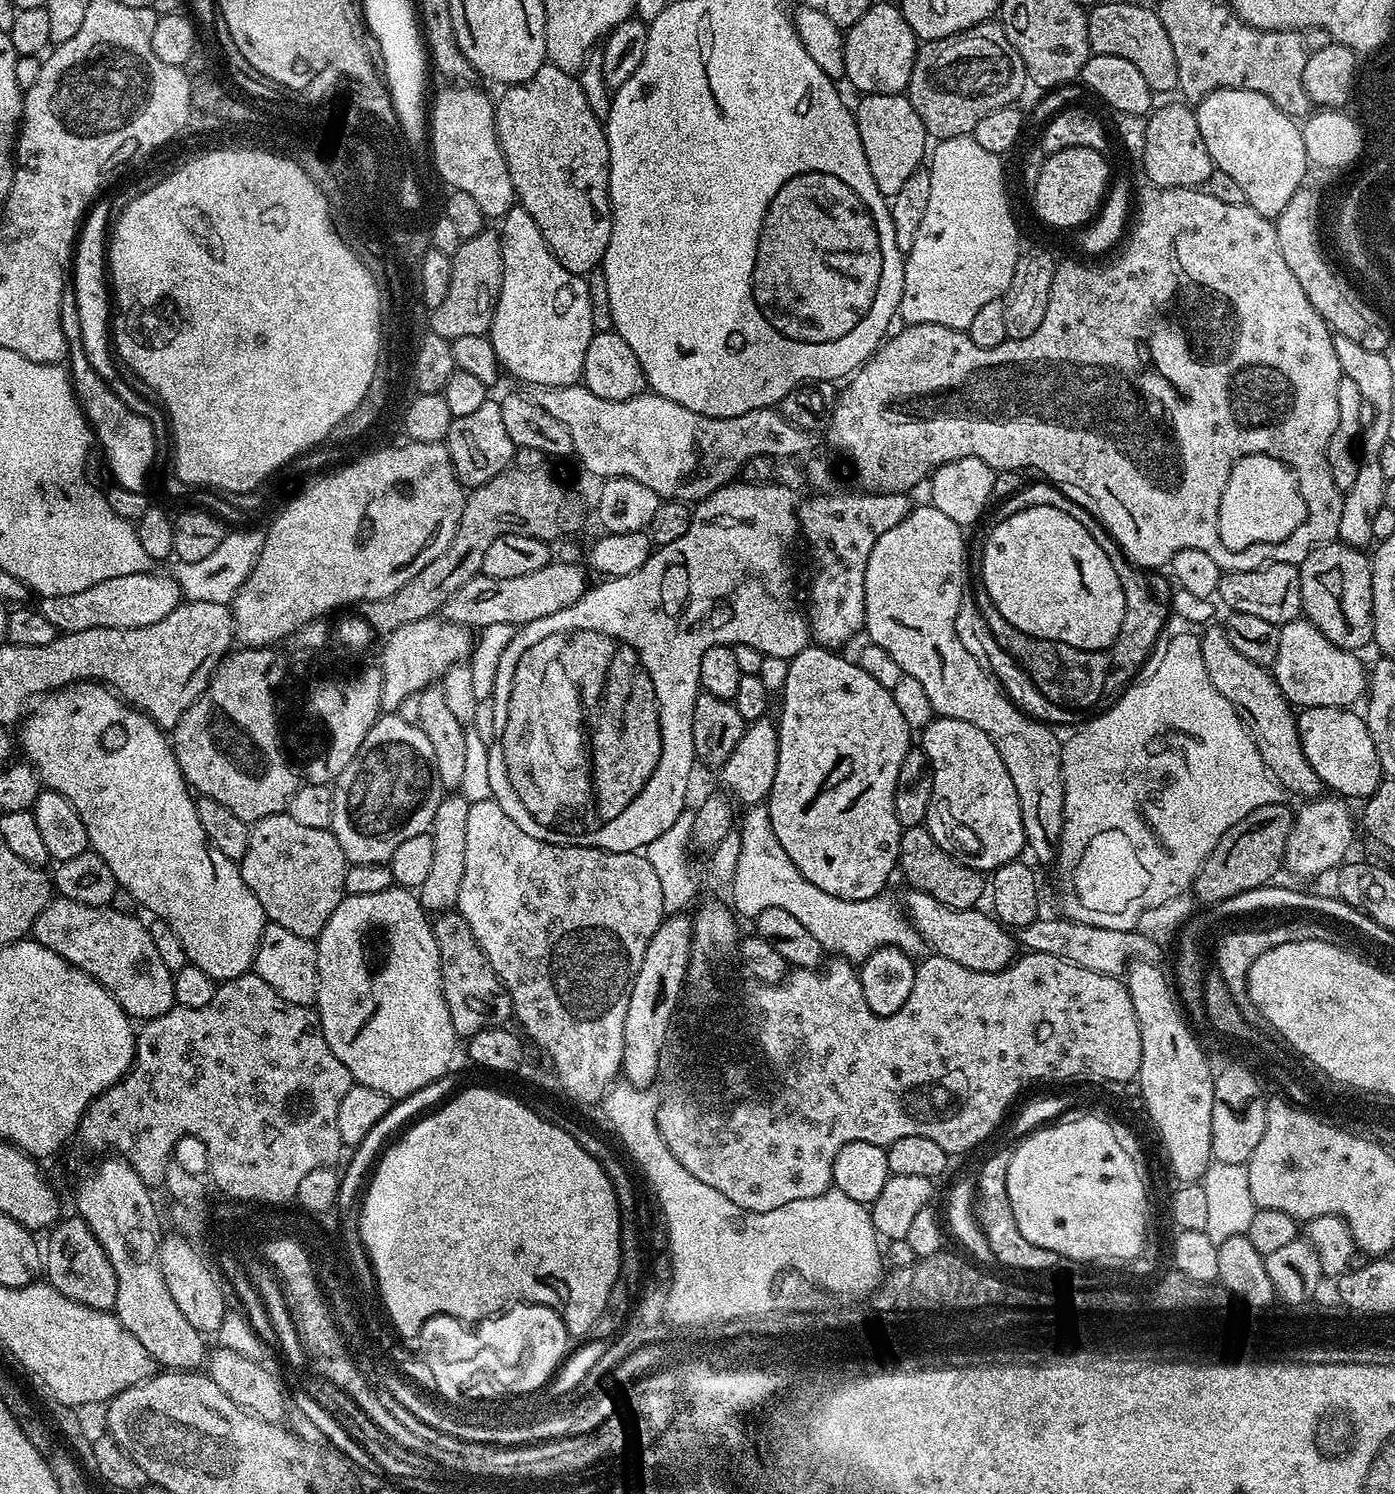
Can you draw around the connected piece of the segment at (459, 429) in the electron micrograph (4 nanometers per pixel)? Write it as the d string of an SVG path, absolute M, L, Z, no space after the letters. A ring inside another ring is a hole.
M490 398L470 414L462 414L453 419L446 441L448 459L456 477L465 486L475 486L490 482L498 474L509 471L513 463L516 443L506 434L502 423L502 410L495 399Z

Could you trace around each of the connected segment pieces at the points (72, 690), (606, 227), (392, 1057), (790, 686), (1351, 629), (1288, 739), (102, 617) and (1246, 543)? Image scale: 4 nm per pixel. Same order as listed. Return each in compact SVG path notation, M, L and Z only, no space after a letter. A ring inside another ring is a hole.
M81 682L70 684L67 688L57 688L56 691L47 693L31 709L31 712L27 719L19 725L21 728L20 736L18 732L18 744L19 747L20 744L24 747L23 759L36 769L36 775L39 776L41 785L47 791L62 794L62 798L66 798L66 802L70 802L70 806L74 806L74 810L78 810L78 818L82 818L82 826L86 826L91 851L98 853L106 862L106 866L110 866L110 870L114 870L117 885L129 891L141 909L149 908L149 913L152 916L170 922L174 934L178 934L178 938L182 938L182 946L188 955L189 964L198 966L198 970L206 970L206 974L210 974L210 978L217 982L233 980L245 975L256 963L256 951L264 933L266 917L258 898L254 898L250 886L246 886L246 882L240 877L239 863L226 858L226 854L222 854L222 850L218 850L208 843L208 835L206 830L202 830L202 822L198 818L196 800L190 791L188 781L184 779L182 770L178 766L176 751L172 748L165 729L159 728L143 710L129 707L113 689L99 682Z
M545 63L537 70L532 77L521 84L514 84L503 89L504 92L495 101L496 109L496 137L500 139L500 148L504 151L504 157L510 170L510 178L516 187L516 198L519 207L524 208L534 218L542 238L548 244L549 250L558 258L558 262L566 270L577 274L587 274L594 268L601 267L606 246L610 242L612 233L612 203L608 200L608 134L602 120L595 116L586 102L579 79L573 73L566 70L558 70L558 66Z
M393 886L382 890L382 894L345 895L344 901L334 910L334 914L330 914L330 922L326 922L326 926L316 937L314 943L318 962L318 990L315 1007L320 1013L320 1025L330 1050L334 1050L338 1062L342 1062L346 1070L350 1070L355 1083L370 1086L370 1090L382 1090L382 1094L392 1097L393 1101L397 1102L403 1100L405 1096L414 1094L415 1091L422 1090L424 1086L429 1086L436 1079L449 1075L451 1068L448 1067L451 1066L452 1059L456 1056L458 1037L452 1025L450 1010L446 1006L446 998L442 990L440 955L432 933L430 916L420 905L420 897L415 891Z
M809 646L788 661L788 673L782 691L784 705L780 708L780 720L778 719L778 770L774 770L774 786L768 791L766 803L770 814L770 826L774 826L778 842L782 842L782 850L790 854L790 862L798 866L800 873L811 884L818 886L818 890L826 890L826 894L834 894L843 900L874 900L883 893L880 891L887 886L892 872L894 876L900 859L902 829L894 814L894 794L902 758L906 758L910 747L910 730L906 726L906 718L902 718L898 705L894 703L891 691L878 686L878 682L874 682L874 678L870 678L870 674L866 674L866 670L862 670L855 659L847 660L840 655L844 654L830 648Z
M1343 542L1316 548L1299 564L1302 612L1319 632L1339 648L1361 650L1373 643L1372 561L1367 551Z
M1208 626L1200 636L1202 646L1202 662L1206 662L1206 674L1210 674L1210 682L1234 706L1240 721L1246 726L1254 746L1258 746L1258 754L1262 754L1262 762L1272 771L1272 776L1280 783L1285 793L1297 792L1300 798L1316 798L1325 791L1324 783L1314 774L1314 766L1306 762L1306 754L1300 745L1300 735L1296 725L1297 713L1293 705L1282 694L1278 682L1271 671L1238 654L1230 642L1223 627Z
M159 570L142 574L122 574L122 578L106 578L98 586L90 586L78 594L46 596L39 601L41 614L54 622L57 633L94 630L95 628L145 628L162 622L182 602L178 582Z
M1262 460L1264 484L1236 484L1230 488L1230 498L1222 502L1222 524L1218 540L1231 553L1248 552L1249 548L1281 548L1308 522L1312 509L1304 494L1303 473L1296 468L1282 468L1272 460Z

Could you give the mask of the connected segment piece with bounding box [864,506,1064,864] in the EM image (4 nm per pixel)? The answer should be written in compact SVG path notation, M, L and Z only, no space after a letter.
M931 506L913 507L908 517L894 530L886 530L870 558L866 562L866 598L864 599L864 628L867 639L882 646L906 676L914 678L926 689L930 697L930 706L937 717L958 718L978 726L982 734L994 742L994 750L1002 758L1014 782L1018 794L1018 806L1022 810L1022 826L1027 851L1033 852L1042 863L1048 864L1057 859L1062 822L1064 821L1064 775L1062 774L1061 737L1056 737L1044 724L1036 720L1027 720L1016 709L1016 704L1000 689L994 677L976 661L976 656L960 641L956 633L956 615L960 612L960 603L964 600L964 536L961 525L955 524L942 510Z

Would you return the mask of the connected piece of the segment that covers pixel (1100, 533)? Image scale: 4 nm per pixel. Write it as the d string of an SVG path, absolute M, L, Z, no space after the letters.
M1051 482L1040 483L1044 484L1028 484L1025 488L1018 489L1013 496L1006 497L997 506L996 514L994 514L995 519L1005 520L1022 510L1033 508L1034 506L1054 506L1054 510L1062 510L1074 517L1078 522L1082 522L1082 526L1086 526L1086 530L1094 538L1094 542L1098 542L1098 546L1102 546L1102 550L1106 550L1106 558L1110 558L1110 566L1114 566L1114 574L1118 574L1120 579L1122 594L1124 595L1124 613L1122 614L1122 626L1118 630L1116 640L1110 645L1112 668L1108 671L1104 691L1108 694L1119 694L1137 679L1138 673L1136 671L1147 662L1148 655L1151 654L1152 647L1155 646L1156 639L1159 638L1160 631L1164 628L1164 619L1170 616L1169 609L1166 607L1165 601L1163 604L1152 593L1152 584L1144 577L1147 575L1125 556L1115 538L1083 506L1064 495L1057 485Z

